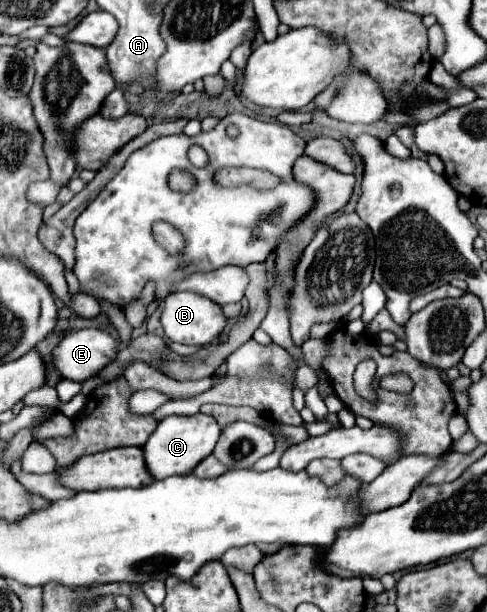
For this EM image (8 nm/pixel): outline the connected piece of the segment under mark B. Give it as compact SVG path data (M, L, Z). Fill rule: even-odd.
M173 292L163 300L161 308L163 308L161 324L163 324L165 336L179 344L209 346L211 342L215 342L219 338L219 334L227 326L227 318L225 318L221 306L195 292Z

